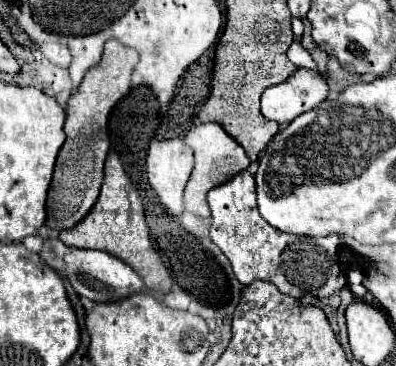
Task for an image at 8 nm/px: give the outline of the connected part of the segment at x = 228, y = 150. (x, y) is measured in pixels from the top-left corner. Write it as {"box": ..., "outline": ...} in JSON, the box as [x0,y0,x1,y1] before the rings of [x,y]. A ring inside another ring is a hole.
{"box":[185,122,249,218],"outline":[[[207,122],[207,124],[199,124],[195,126],[187,136],[185,136],[185,144],[189,144],[193,150],[195,150],[195,168],[191,172],[191,178],[185,186],[185,208],[201,218],[209,218],[211,216],[211,210],[207,206],[205,196],[211,188],[215,186],[221,186],[223,182],[231,180],[235,174],[239,174],[241,170],[245,170],[249,166],[249,156],[245,154],[243,146],[233,140],[221,124],[217,122]]]}

